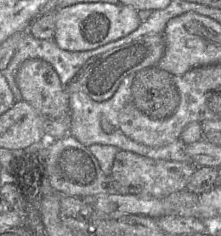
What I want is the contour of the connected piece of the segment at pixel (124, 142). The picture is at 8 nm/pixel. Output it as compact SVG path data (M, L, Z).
M135 74L126 76L116 92L109 99L95 102L83 92L72 92L68 95L69 116L71 120L70 135L85 147L92 144L111 145L119 150L132 152L155 160L178 161L191 163L186 154L185 144L180 138L161 147L150 147L128 138L119 128L119 114L128 102L132 102L131 87Z

